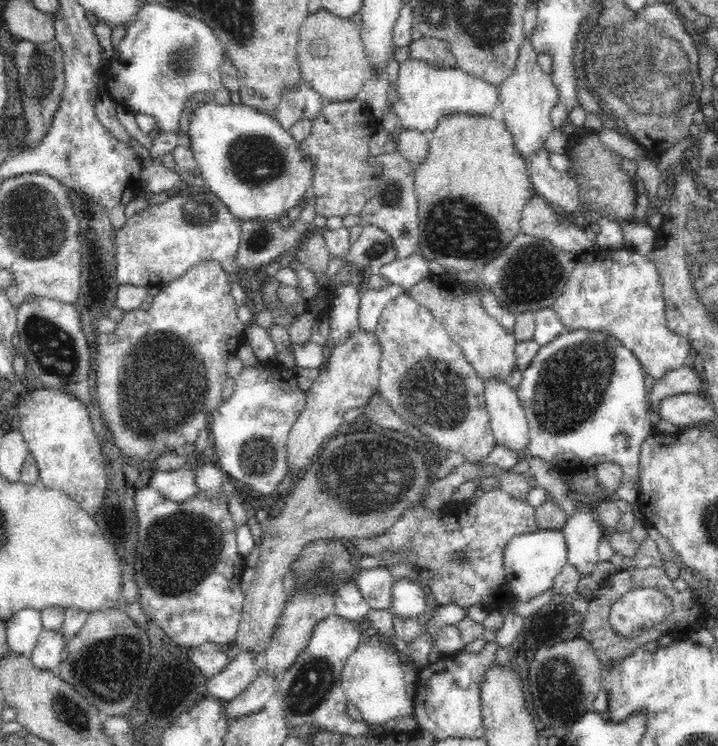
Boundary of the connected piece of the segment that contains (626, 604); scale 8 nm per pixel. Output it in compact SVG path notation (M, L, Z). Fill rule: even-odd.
M633 588L609 608L608 622L613 634L623 640L636 640L672 614L672 597L659 588Z

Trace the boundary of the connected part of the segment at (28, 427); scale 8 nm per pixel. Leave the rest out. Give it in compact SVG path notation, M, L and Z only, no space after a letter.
M40 388L23 393L19 399L21 436L29 446L40 471L40 484L49 489L64 491L90 515L95 515L103 504L106 492L106 470L100 443L85 404L61 390Z

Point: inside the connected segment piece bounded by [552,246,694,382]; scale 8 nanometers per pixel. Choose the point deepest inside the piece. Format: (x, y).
(619, 293)

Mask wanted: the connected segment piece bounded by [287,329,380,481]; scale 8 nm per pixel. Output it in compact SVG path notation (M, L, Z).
M358 330L345 344L331 346L327 352L327 361L324 368L318 368L318 378L307 390L305 409L298 420L293 424L287 444L288 471L293 470L293 479L296 481L306 470L307 466L316 459L316 454L326 440L339 434L339 428L345 423L342 415L350 408L364 408L370 398L378 393L378 372L380 362L380 344L377 343L375 333L364 333Z

